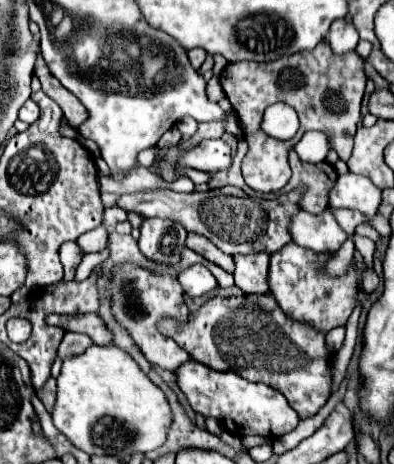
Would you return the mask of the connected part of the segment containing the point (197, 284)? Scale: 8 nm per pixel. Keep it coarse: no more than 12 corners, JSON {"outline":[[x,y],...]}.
{"outline":[[201,264],[179,274],[191,298],[217,288],[215,276]]}

